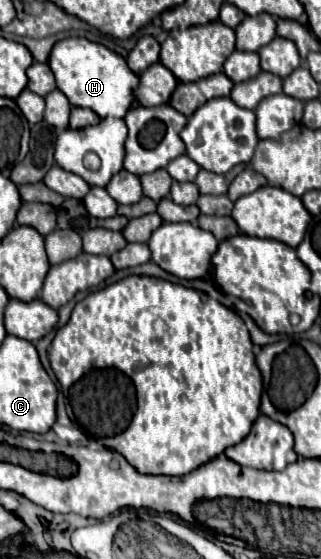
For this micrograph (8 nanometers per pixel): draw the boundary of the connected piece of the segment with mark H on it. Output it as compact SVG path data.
M88 38L58 40L50 52L48 64L56 76L58 90L68 96L72 106L90 108L102 118L124 118L136 100L134 92L140 84L140 78L126 66L126 60L120 54L106 48L104 44L90 42Z

